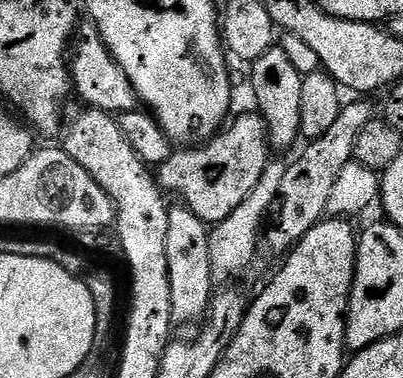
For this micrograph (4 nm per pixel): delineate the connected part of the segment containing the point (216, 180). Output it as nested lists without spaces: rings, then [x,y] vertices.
[[[253,110],[243,113],[242,116],[236,116],[237,115],[234,115],[232,119],[230,119],[228,123],[226,123],[216,134],[208,137],[208,139],[204,142],[201,142],[201,145],[199,145],[198,148],[189,148],[193,146],[185,146],[182,147],[185,148],[182,152],[181,149],[173,151],[171,158],[167,158],[167,162],[160,164],[155,172],[157,183],[161,185],[162,189],[169,194],[174,192],[174,194],[181,199],[178,201],[180,201],[184,207],[189,208],[191,210],[191,214],[195,214],[195,218],[202,220],[206,226],[216,226],[224,222],[225,219],[230,218],[231,214],[234,214],[235,210],[241,206],[243,200],[251,194],[251,190],[254,190],[255,186],[259,184],[259,178],[262,177],[264,168],[268,166],[271,161],[271,154],[269,154],[269,152],[271,153],[271,145],[269,142],[269,133],[265,131],[265,117]]]

